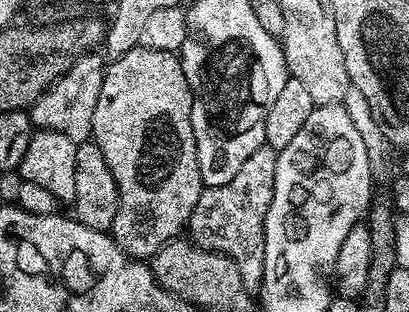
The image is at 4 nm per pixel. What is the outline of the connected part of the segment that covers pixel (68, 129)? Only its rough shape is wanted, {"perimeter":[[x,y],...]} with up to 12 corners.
{"perimeter":[[84,54],[28,107],[37,130],[93,137],[106,59]]}

